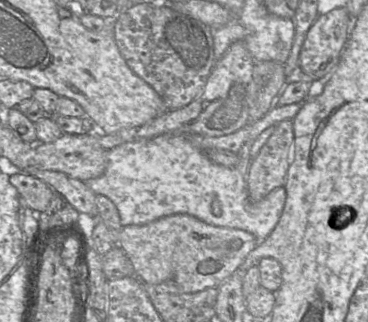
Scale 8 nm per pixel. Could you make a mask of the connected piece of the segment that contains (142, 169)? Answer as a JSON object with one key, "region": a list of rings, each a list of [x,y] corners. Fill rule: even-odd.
{"region":[[[179,133],[136,139],[111,148],[107,151],[104,173],[84,182],[96,195],[104,195],[114,203],[123,227],[148,224],[173,214],[189,214],[210,225],[247,231],[258,242],[272,232],[286,201],[283,186],[260,201],[251,201],[246,178],[235,166],[212,161],[204,150],[189,141],[187,134]],[[214,199],[219,200],[220,215],[212,211]]]}

